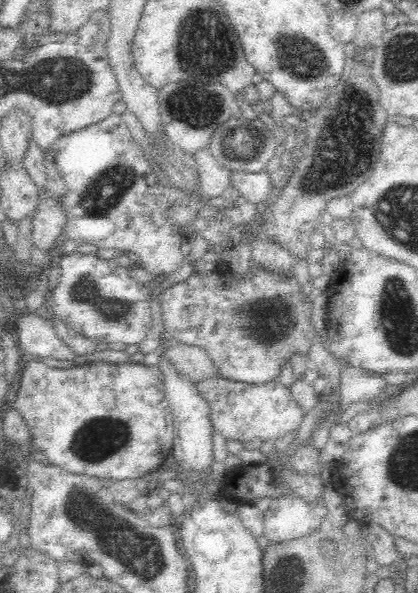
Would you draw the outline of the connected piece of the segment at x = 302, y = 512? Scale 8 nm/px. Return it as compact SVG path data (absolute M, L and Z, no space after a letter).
M292 494L273 500L264 514L264 534L272 542L284 542L314 532L326 510L324 504L308 504Z

